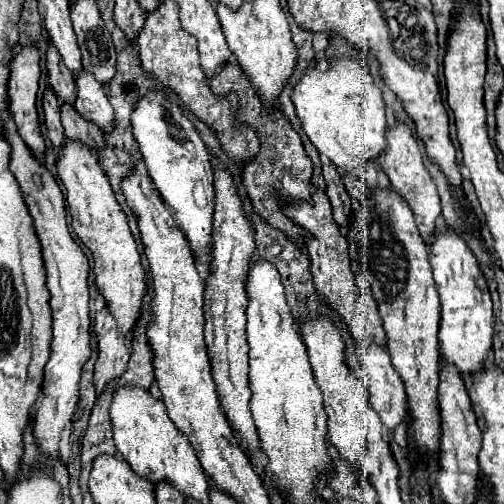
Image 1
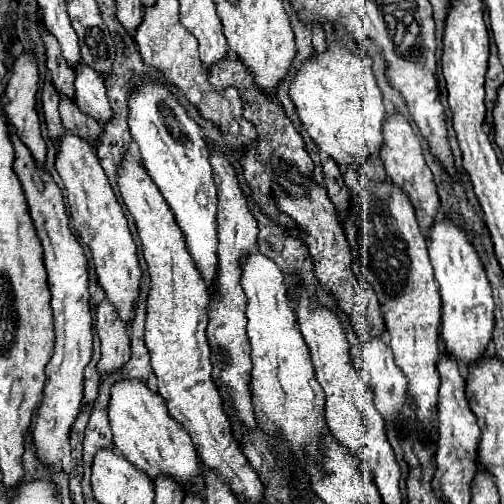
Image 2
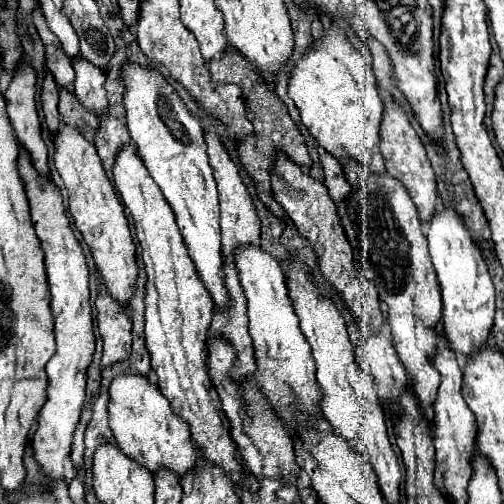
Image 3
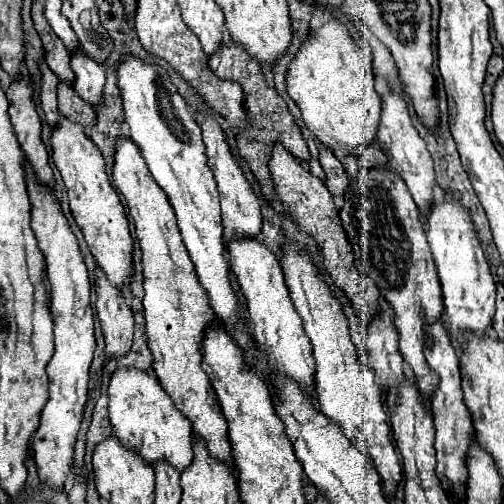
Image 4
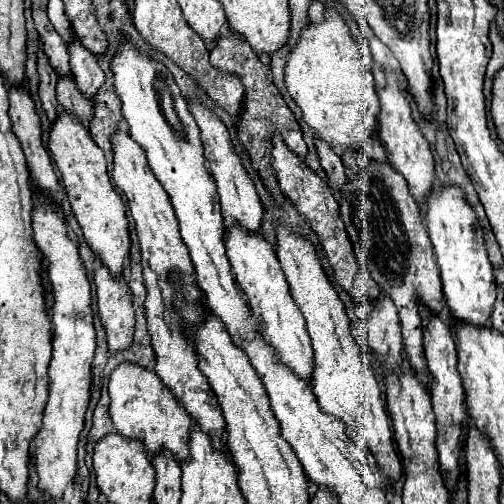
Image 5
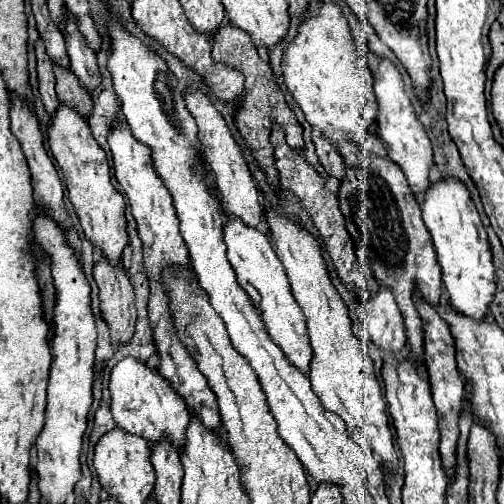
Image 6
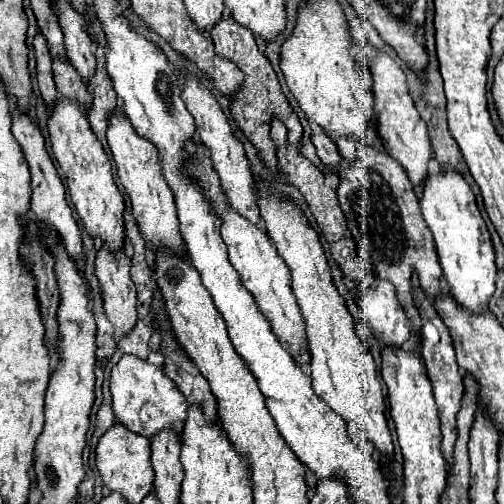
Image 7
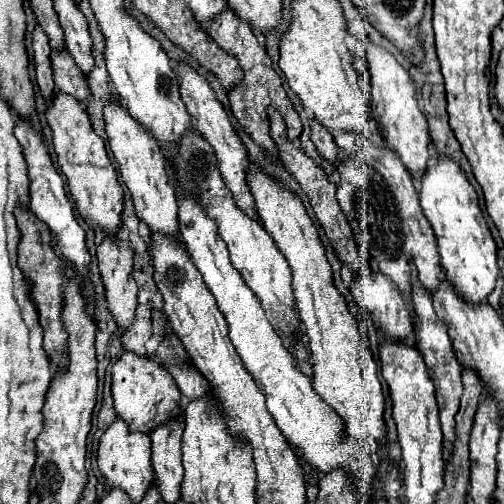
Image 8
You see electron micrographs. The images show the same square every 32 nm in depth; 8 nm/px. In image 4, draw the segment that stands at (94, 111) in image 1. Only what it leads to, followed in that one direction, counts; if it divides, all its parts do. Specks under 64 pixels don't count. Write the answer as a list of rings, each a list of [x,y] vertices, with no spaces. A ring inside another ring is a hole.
[[[76,48],[76,52],[72,52],[70,66],[76,74],[74,88],[80,94],[80,98],[92,106],[98,106],[102,88],[106,82],[106,74],[104,74],[102,66],[96,64],[96,60],[88,60],[88,56],[84,56],[84,52],[80,52],[80,48]]]

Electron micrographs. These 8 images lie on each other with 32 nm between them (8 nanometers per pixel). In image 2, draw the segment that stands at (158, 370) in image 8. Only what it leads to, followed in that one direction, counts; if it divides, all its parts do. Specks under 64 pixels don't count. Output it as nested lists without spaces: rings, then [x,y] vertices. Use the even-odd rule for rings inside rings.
[[[122,378],[114,382],[110,390],[110,406],[108,406],[108,418],[110,428],[114,434],[114,446],[142,472],[146,472],[152,480],[158,474],[170,474],[180,486],[186,486],[188,482],[194,484],[194,492],[202,492],[202,476],[198,466],[198,456],[194,450],[194,444],[172,420],[168,406],[164,404],[164,398],[160,398],[156,392],[150,390],[148,384],[144,384],[138,378]]]

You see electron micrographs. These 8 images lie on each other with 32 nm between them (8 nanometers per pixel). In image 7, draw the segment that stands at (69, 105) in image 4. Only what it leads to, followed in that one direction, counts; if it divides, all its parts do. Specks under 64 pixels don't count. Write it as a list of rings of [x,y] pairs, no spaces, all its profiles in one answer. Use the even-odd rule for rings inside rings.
[[[52,58],[52,70],[54,70],[54,82],[56,82],[58,94],[68,96],[78,104],[90,106],[92,94],[88,90],[88,84],[84,84],[82,76],[78,76],[76,68],[72,68],[72,62],[68,58],[64,60]]]

